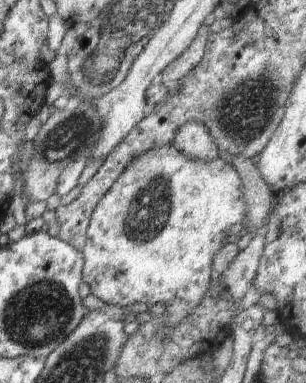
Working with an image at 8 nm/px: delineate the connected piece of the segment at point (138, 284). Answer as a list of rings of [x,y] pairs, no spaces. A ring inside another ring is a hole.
[[[173,144],[150,149],[148,152],[132,160],[94,209],[87,230],[85,245],[81,250],[85,262],[82,271],[83,281],[88,284],[90,292],[96,298],[100,298],[102,302],[105,302],[107,306],[128,307],[135,302],[145,302],[152,306],[156,302],[162,302],[162,304],[166,304],[167,306],[165,323],[172,326],[177,325],[181,323],[184,317],[189,315],[191,308],[195,307],[201,301],[201,298],[210,288],[211,272],[213,271],[211,262],[216,254],[220,252],[224,244],[226,244],[225,238],[228,236],[229,228],[236,223],[242,222],[244,217],[243,184],[233,164],[227,163],[220,158],[206,162],[194,160],[188,158],[183,152],[180,152]]]

